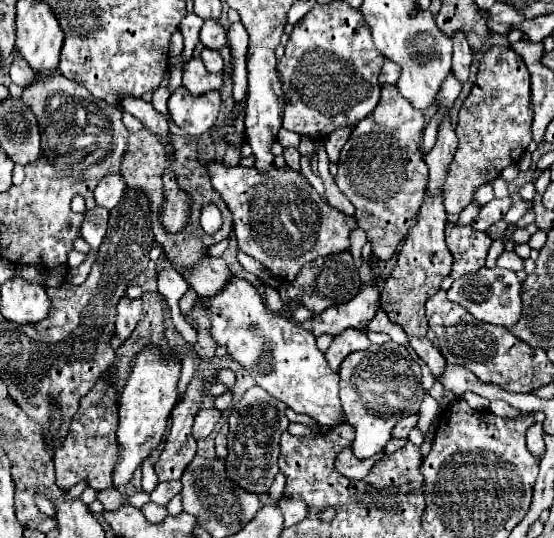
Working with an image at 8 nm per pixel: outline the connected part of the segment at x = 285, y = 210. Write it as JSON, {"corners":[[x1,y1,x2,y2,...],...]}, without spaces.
{"corners":[[214,161,214,163,208,163,208,171,212,177,214,189,222,195,222,199,226,201,226,205,232,213,234,233,236,233,240,251,244,251,246,255,260,261,278,279,294,281,298,277,300,269,306,263,314,261,316,257,324,257,330,253,340,253,340,251,350,249,348,235,350,235,350,229,356,227,356,219,330,207,310,185,306,185,304,177,300,177,290,167,286,167,286,169,272,167,266,173,258,173,256,169,248,169,248,167,240,167,240,165,226,167,224,163]]}

